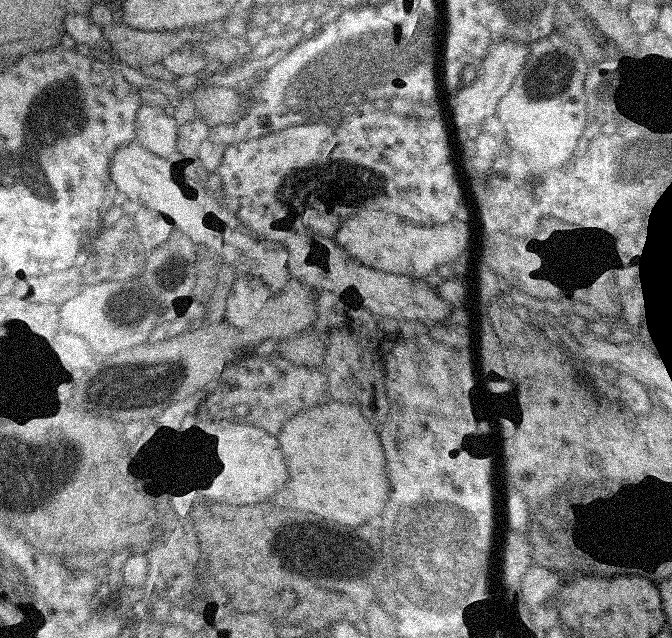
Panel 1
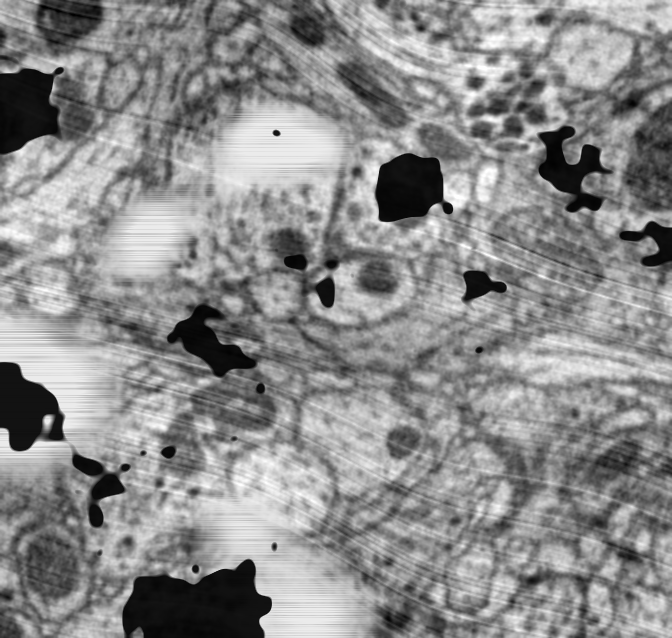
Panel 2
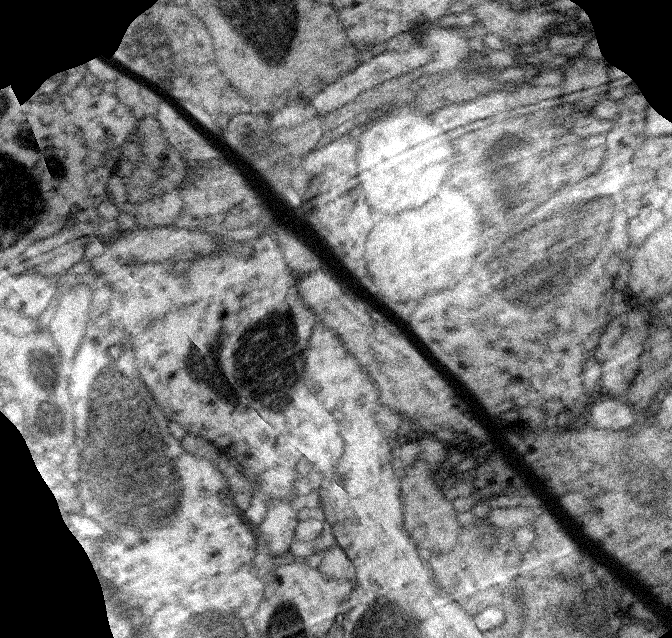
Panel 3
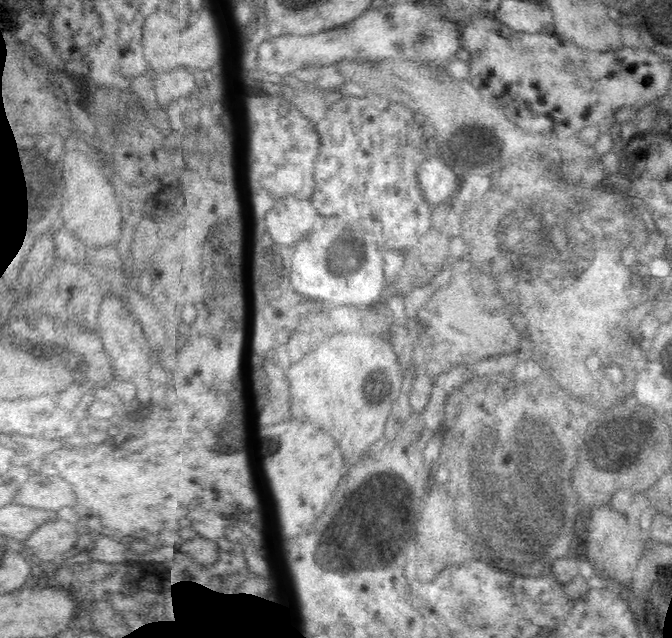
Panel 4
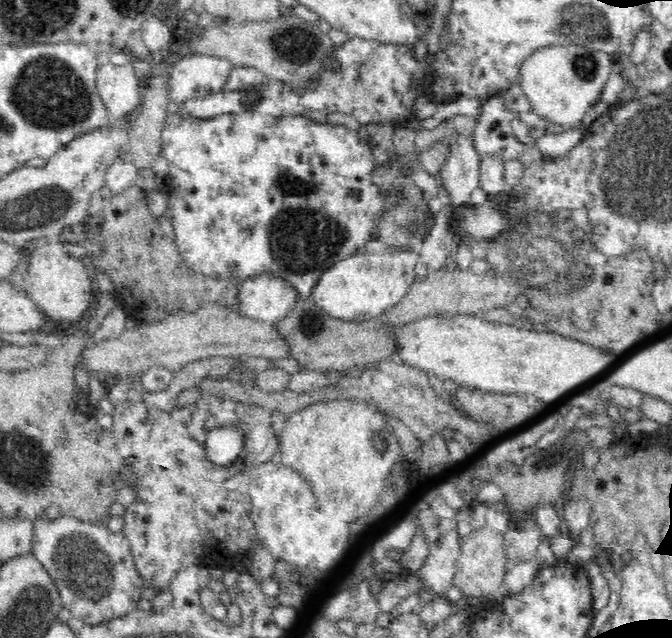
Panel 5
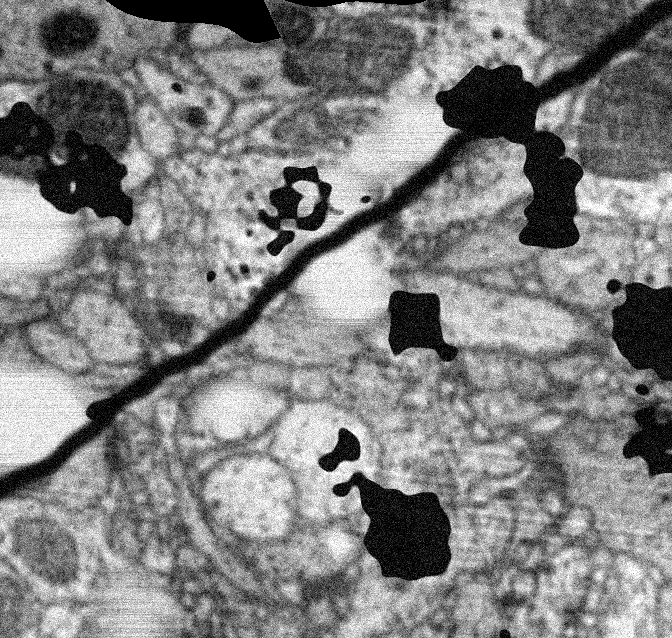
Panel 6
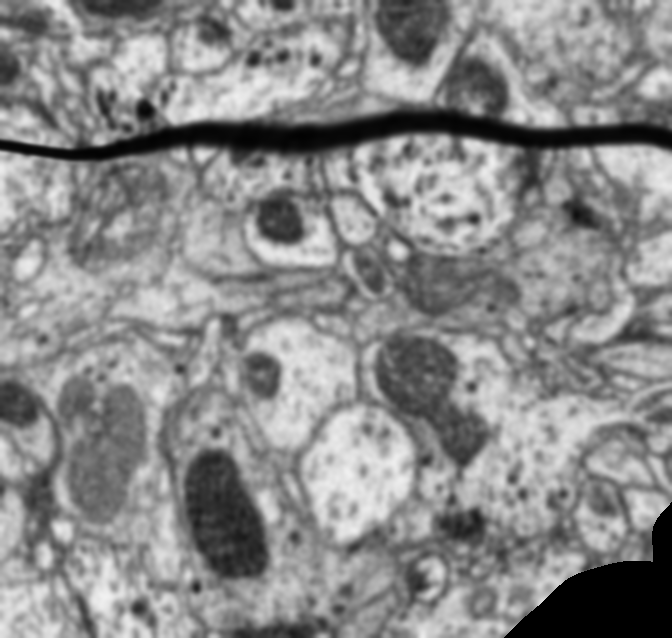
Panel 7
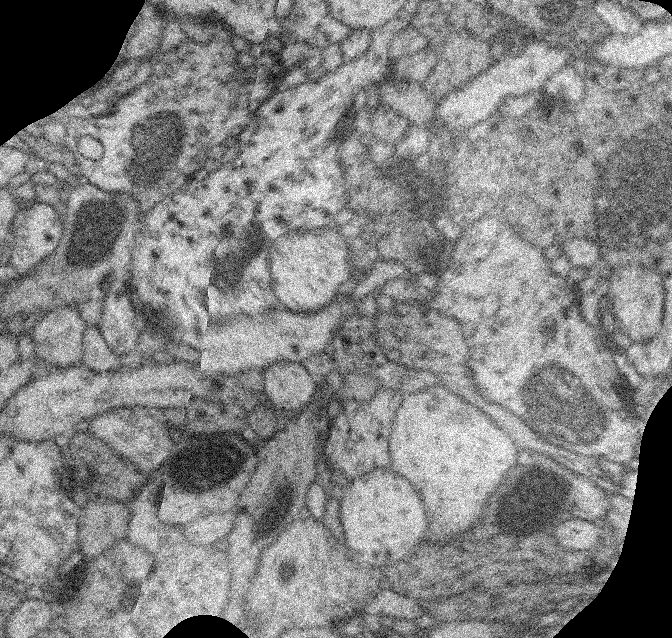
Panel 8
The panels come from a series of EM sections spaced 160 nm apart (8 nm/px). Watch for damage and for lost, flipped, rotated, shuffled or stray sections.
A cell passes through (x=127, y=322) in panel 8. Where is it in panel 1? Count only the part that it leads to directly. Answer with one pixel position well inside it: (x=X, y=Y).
(x=372, y=68)

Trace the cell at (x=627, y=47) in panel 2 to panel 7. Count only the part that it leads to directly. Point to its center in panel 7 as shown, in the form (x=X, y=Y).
(x=134, y=63)

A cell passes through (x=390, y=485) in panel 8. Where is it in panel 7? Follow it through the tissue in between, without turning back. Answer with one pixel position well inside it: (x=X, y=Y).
(x=357, y=468)

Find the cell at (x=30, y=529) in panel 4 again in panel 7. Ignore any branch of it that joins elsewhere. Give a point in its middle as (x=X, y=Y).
(x=645, y=506)

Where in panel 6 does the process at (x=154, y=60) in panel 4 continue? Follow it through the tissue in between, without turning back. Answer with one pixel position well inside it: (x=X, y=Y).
(x=157, y=133)

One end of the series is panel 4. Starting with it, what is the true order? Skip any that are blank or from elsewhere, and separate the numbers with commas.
4, 7, 2, 5, 6, 3, 1, 8

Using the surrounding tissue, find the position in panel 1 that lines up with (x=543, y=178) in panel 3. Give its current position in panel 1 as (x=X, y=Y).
(x=357, y=566)

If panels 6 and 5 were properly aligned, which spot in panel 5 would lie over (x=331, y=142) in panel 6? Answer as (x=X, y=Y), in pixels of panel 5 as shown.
(x=303, y=112)

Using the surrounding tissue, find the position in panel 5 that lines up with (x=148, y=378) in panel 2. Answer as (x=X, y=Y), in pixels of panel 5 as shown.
(x=143, y=384)

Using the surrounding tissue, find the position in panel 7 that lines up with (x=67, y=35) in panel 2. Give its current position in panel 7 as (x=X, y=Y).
(x=639, y=67)

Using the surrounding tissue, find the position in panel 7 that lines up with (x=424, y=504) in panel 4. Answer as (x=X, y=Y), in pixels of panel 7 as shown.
(x=178, y=486)

